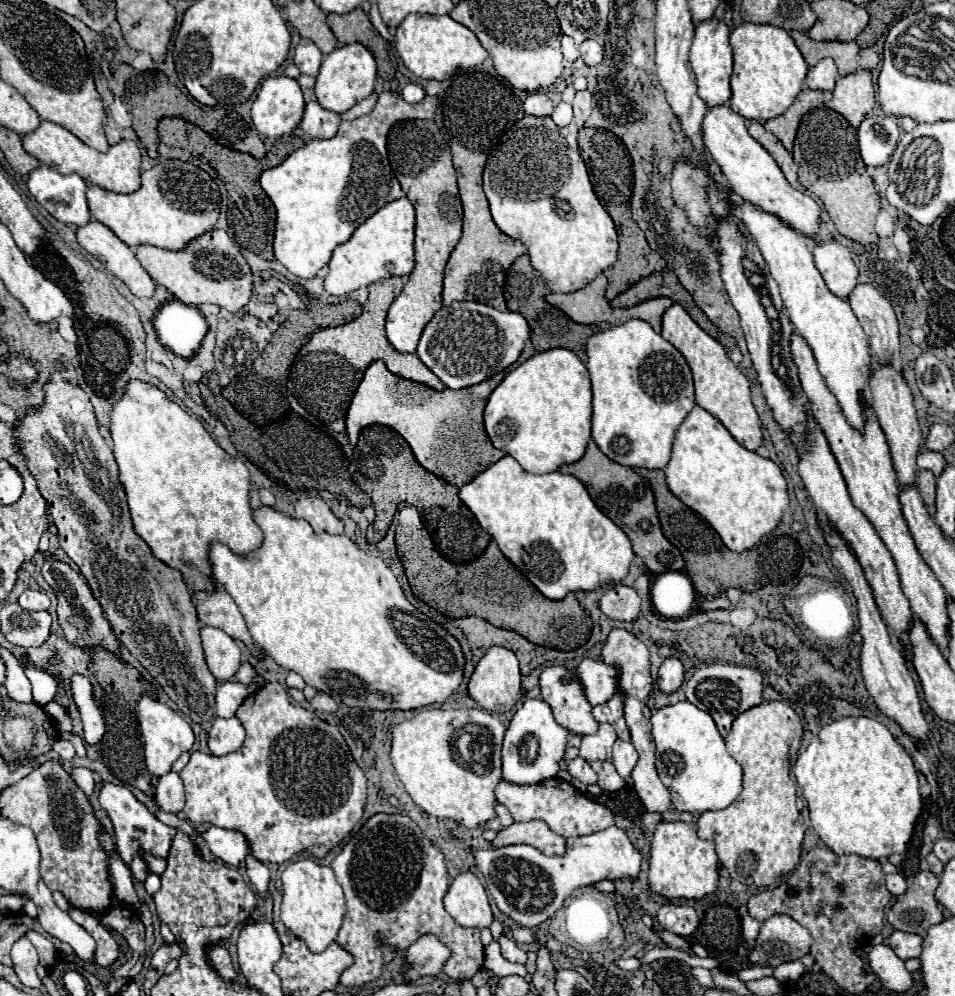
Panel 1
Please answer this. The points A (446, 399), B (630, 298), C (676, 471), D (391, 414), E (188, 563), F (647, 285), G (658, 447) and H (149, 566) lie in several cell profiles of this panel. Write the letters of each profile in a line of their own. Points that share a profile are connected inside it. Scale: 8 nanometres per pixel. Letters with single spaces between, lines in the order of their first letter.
A D
B F
C
E
G
H

